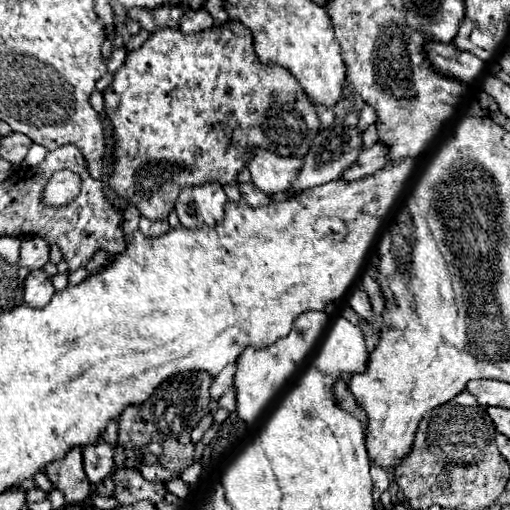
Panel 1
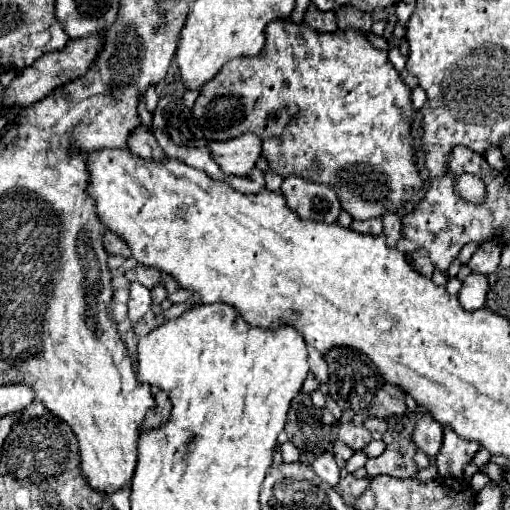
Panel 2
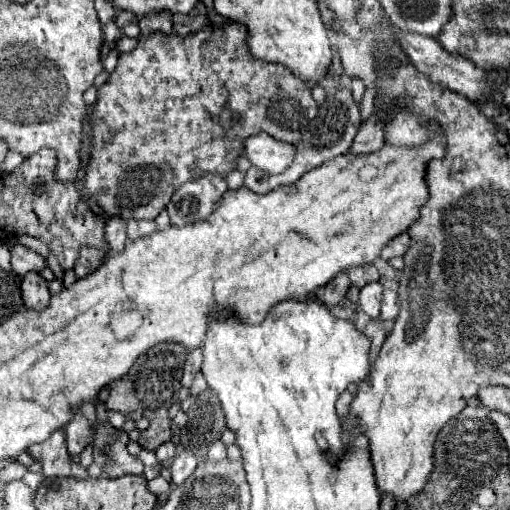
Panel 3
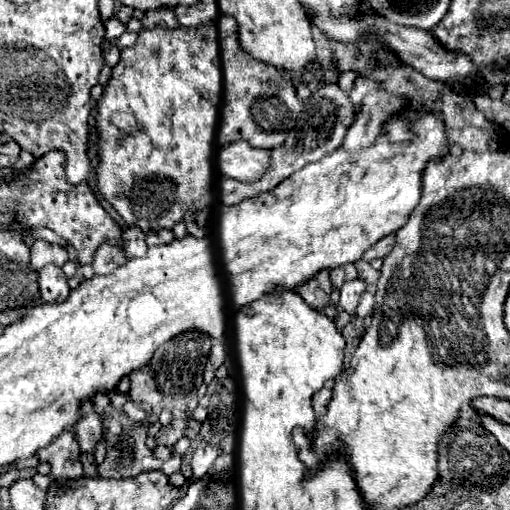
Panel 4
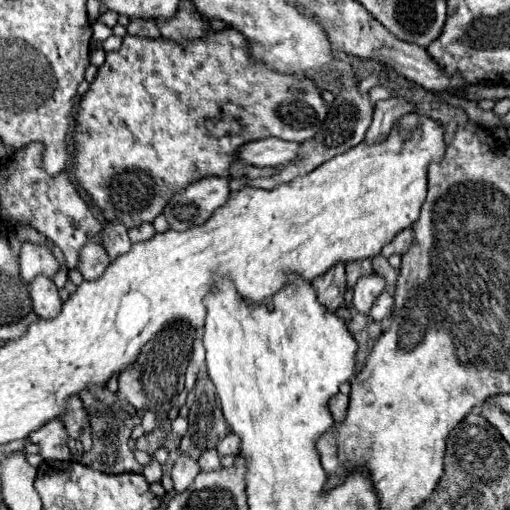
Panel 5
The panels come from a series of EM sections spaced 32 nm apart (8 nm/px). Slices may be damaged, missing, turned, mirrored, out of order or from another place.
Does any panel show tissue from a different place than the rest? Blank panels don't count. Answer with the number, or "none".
none

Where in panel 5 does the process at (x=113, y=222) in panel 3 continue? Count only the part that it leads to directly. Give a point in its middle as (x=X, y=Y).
(x=116, y=241)

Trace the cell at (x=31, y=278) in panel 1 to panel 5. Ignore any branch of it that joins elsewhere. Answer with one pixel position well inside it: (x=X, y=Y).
(x=45, y=300)

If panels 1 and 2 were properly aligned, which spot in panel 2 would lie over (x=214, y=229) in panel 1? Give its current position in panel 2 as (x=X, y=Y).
(x=299, y=220)

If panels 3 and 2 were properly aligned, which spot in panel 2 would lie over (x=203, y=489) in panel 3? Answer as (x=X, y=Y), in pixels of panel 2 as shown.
(x=306, y=489)

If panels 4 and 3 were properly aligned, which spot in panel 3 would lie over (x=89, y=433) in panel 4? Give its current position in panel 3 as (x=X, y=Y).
(x=74, y=434)

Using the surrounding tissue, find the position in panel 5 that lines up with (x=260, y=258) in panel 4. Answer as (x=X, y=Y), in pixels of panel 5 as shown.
(x=289, y=246)

